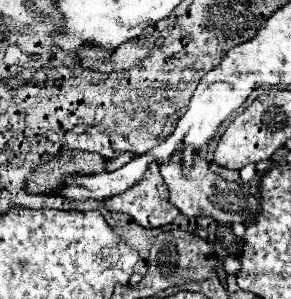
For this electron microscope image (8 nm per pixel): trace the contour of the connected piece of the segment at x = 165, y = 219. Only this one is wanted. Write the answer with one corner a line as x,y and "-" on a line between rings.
151,164
143,180
129,188
127,192
105,200
107,210
129,214
135,222
145,228
159,228
171,224
179,210
169,202
167,186
159,176
159,164

